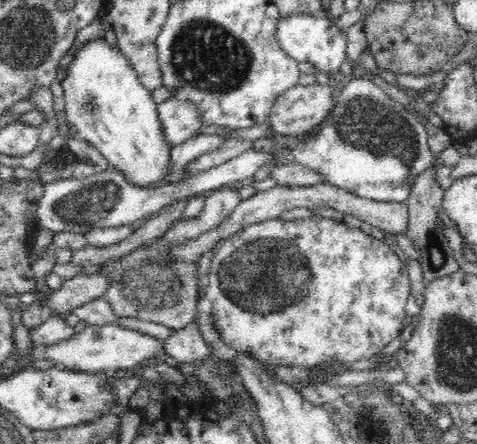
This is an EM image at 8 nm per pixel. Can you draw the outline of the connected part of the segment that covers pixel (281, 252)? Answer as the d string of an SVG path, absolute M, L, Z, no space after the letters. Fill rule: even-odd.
M313 215L309 218L292 219L291 221L284 221L280 217L276 217L254 224L221 243L220 248L215 250L215 254L211 258L207 277L205 298L212 303L213 324L222 340L238 353L252 353L256 359L271 366L312 367L316 364L327 363L328 360L339 360L343 365L354 364L354 362L376 356L376 352L382 352L383 348L392 340L398 336L404 336L400 330L403 330L402 326L405 326L402 320L406 318L406 302L408 302L408 296L412 290L407 265L400 261L398 255L390 249L381 234L369 235L362 229L348 227L343 220L337 222L332 218Z

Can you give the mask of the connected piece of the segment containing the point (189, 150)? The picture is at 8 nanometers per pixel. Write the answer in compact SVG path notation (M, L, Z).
M200 134L200 136L194 136L186 140L186 142L174 145L172 147L172 170L176 174L174 174L174 178L170 182L182 180L182 176L180 176L182 168L192 164L192 162L196 162L204 154L218 150L218 147L224 142L225 139L219 135Z

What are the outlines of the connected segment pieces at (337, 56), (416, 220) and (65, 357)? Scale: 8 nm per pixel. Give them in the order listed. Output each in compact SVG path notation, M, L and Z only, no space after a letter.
M326 13L281 16L275 26L275 38L282 47L282 51L290 58L298 62L310 63L329 76L340 74L340 68L346 58L346 34L333 24L332 19Z
M433 165L416 176L410 197L405 202L409 212L406 236L420 251L419 263L423 269L423 281L426 283L460 270L460 266L454 259L454 252L448 245L448 239L442 230L442 221L438 216L444 193L445 191L436 181L436 168Z
M112 324L85 325L83 331L75 333L69 340L52 347L32 347L34 360L50 357L59 362L60 366L78 367L85 371L101 370L118 371L125 368L137 368L143 360L166 356L165 341L137 330L122 328Z

